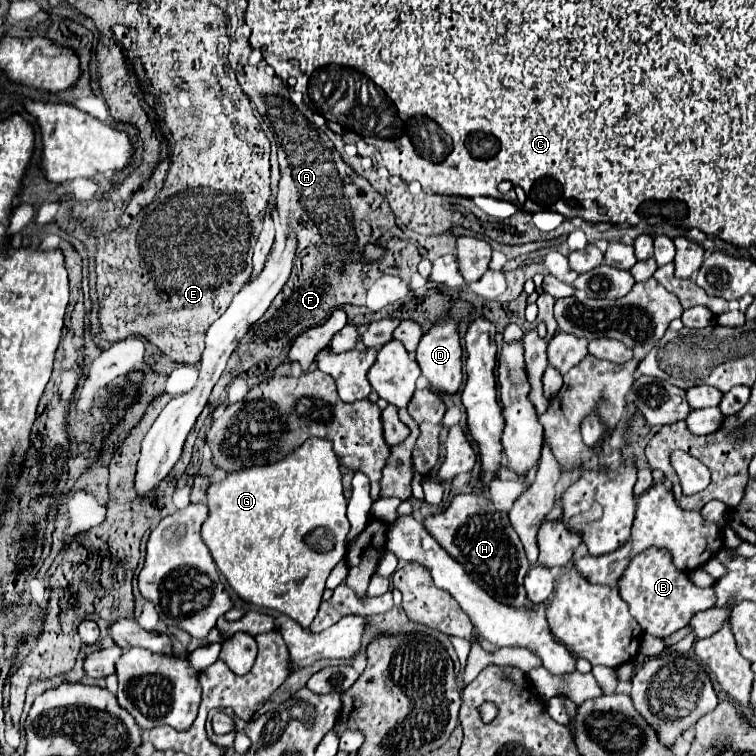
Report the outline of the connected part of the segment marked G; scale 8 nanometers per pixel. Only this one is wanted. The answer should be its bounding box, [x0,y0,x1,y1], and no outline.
[201,438,347,628]

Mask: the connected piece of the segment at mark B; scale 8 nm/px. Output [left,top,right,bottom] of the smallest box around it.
[617,548,715,638]

